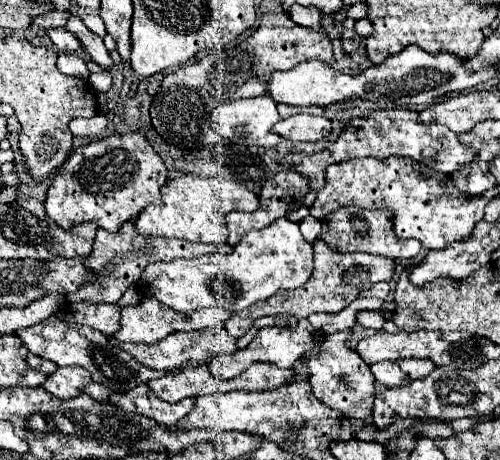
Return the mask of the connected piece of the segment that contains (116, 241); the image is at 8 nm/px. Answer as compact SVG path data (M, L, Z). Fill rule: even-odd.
M133 221L123 223L121 229L113 235L103 231L103 229L97 229L93 251L85 259L87 269L91 269L91 273L95 273L95 281L87 281L87 285L81 285L75 293L69 293L67 303L79 303L79 301L87 301L91 305L117 303L121 299L121 295L125 293L125 289L139 281L143 269L147 265L157 261L171 261L171 259L179 257L191 258L195 255L213 254L215 251L229 253L231 245L229 243L214 245L210 243L191 243L164 237L147 237L147 235L137 233Z

